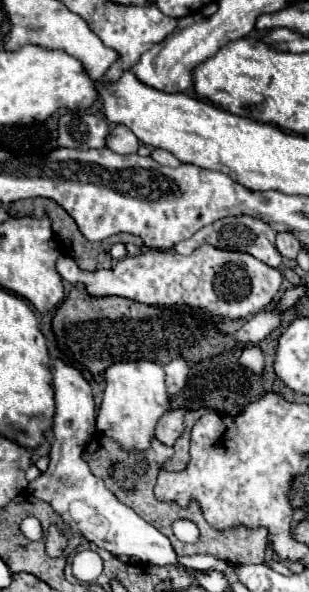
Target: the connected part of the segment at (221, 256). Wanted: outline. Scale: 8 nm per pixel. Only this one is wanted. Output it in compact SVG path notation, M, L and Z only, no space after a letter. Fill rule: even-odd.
M202 244L188 256L174 250L144 250L138 256L122 258L110 270L84 272L70 256L60 256L56 270L70 284L84 284L90 296L124 296L148 306L188 306L200 314L222 320L238 320L264 310L278 296L282 274L246 252L218 250Z

